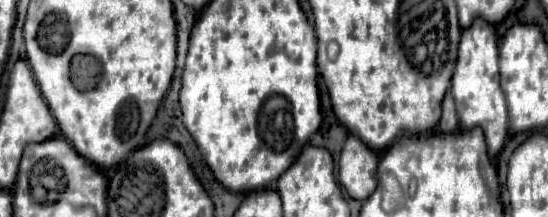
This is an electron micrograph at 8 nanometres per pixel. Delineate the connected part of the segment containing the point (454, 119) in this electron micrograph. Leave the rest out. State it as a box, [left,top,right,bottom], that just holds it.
[438,92,458,132]

